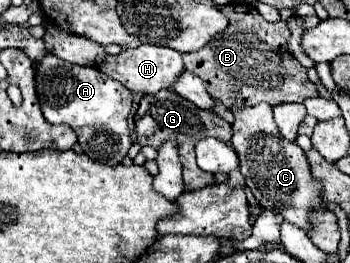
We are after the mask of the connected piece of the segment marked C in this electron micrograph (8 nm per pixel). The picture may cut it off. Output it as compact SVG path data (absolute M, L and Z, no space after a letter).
M269 103L235 107L231 145L239 155L239 171L245 177L245 185L251 189L259 205L263 209L279 211L285 221L309 231L309 209L311 205L323 203L323 197L319 197L319 183L311 179L303 149L297 143L279 137Z

